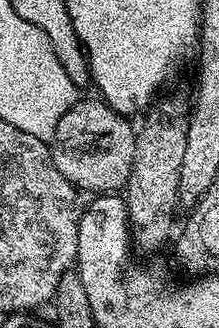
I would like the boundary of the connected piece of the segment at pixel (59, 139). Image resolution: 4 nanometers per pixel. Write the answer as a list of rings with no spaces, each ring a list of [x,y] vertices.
[[[80,98],[72,106],[72,110],[68,110],[64,118],[60,118],[60,126],[56,126],[56,134],[50,144],[50,157],[54,159],[56,170],[60,170],[60,174],[64,174],[64,178],[68,178],[68,182],[83,193],[118,194],[125,189],[130,180],[136,154],[136,128],[135,125],[130,125],[131,121],[127,117],[109,108],[105,100],[93,99]]]

